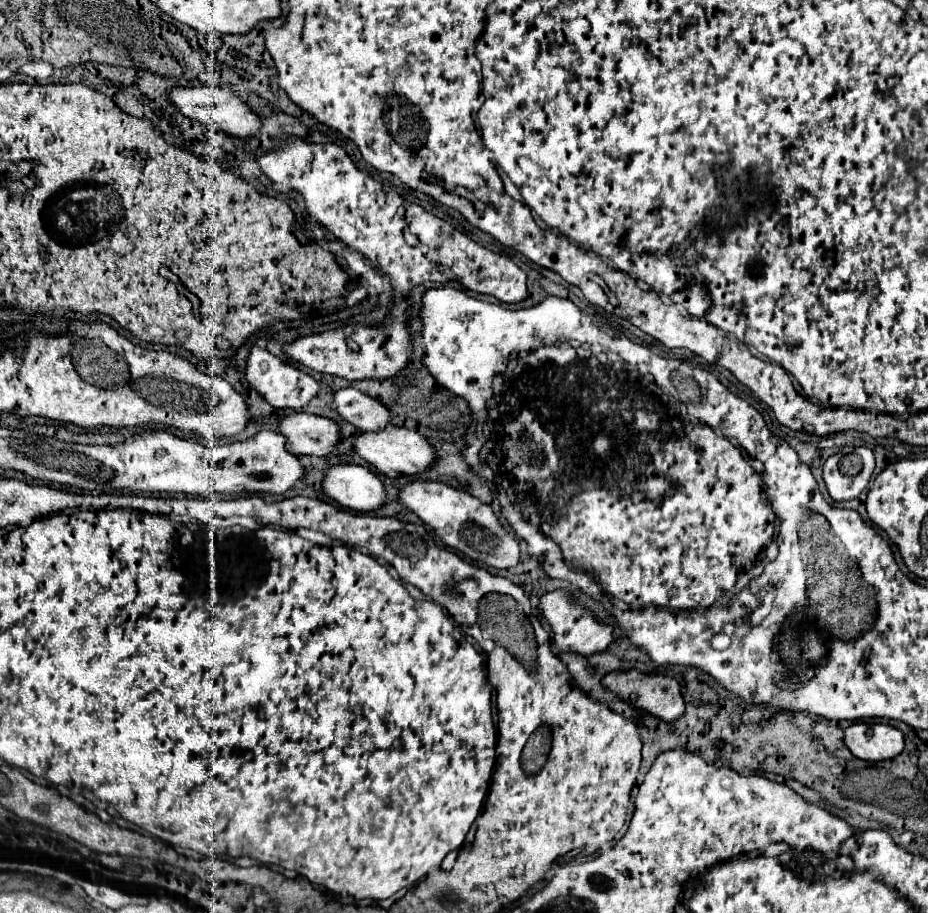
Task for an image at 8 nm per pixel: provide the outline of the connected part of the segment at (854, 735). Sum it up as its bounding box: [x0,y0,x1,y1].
[844,723,904,761]

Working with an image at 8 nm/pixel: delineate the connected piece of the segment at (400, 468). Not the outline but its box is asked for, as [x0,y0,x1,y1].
[356,425,436,479]

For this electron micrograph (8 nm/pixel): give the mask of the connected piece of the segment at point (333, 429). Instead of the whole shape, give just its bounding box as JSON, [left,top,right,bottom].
[280,413,340,457]

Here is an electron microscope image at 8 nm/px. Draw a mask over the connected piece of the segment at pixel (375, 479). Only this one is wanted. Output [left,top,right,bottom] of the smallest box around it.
[324,465,386,511]

